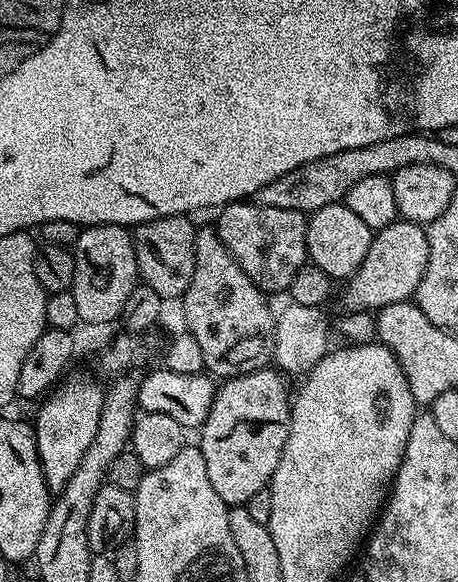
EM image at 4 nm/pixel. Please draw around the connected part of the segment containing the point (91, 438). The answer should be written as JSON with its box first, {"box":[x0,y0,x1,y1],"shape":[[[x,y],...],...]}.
{"box":[35,378,106,492],"shape":[[[71,378],[62,381],[44,399],[46,402],[37,414],[37,422],[35,421],[37,455],[41,461],[41,471],[45,483],[53,492],[60,492],[67,488],[68,480],[71,476],[75,476],[83,456],[96,440],[104,408],[106,394],[104,385],[100,386],[93,378]]]}

